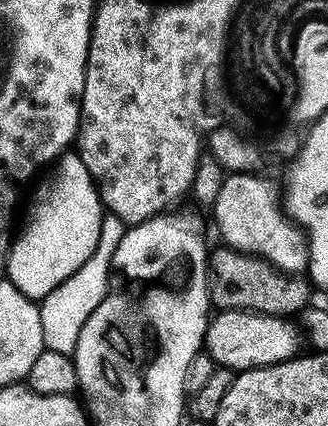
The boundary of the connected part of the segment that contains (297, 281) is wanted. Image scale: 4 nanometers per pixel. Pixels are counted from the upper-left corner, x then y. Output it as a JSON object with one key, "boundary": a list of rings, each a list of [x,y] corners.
{"boundary":[[[228,247],[220,248],[214,252],[212,250],[207,261],[212,270],[219,269],[219,294],[216,292],[213,297],[216,308],[245,309],[249,312],[286,318],[300,314],[310,304],[311,285],[304,276],[280,272],[261,257]]]}

